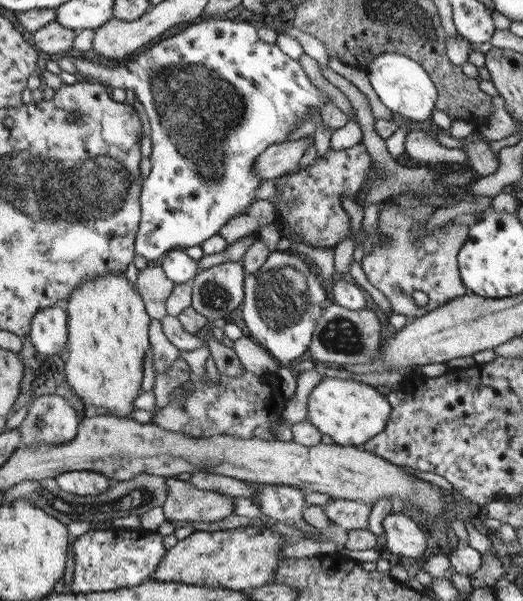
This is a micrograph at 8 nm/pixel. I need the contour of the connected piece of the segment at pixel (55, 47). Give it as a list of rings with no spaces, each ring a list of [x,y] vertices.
[[[53,21],[33,33],[34,46],[47,54],[60,54],[72,48],[77,33]]]

